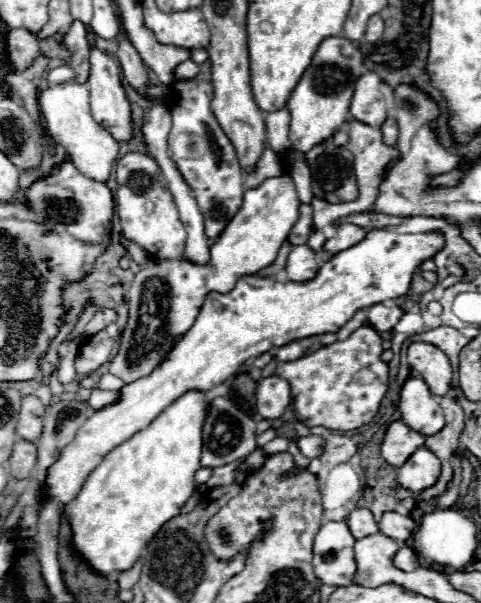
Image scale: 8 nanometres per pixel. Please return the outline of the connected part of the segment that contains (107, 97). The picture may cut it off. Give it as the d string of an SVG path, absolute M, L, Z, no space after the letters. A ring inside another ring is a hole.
M96 44L90 46L90 76L86 80L86 88L90 90L92 116L102 124L118 142L130 140L132 124L130 124L130 102L124 94L124 88L118 78L118 66L112 64L112 58L104 54Z

